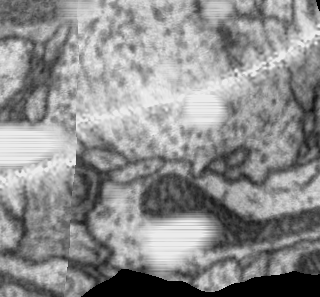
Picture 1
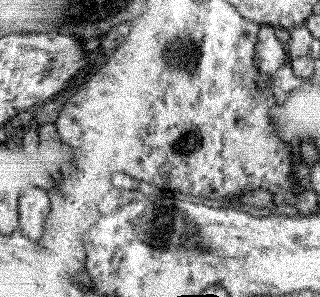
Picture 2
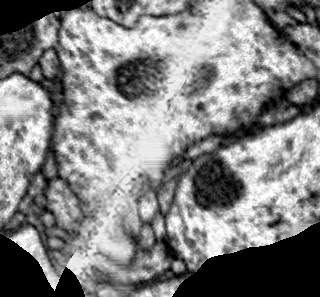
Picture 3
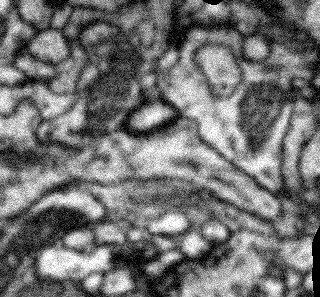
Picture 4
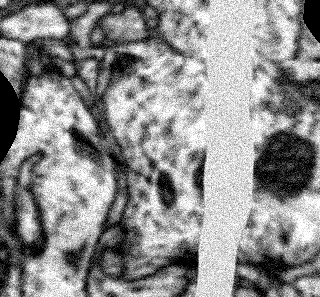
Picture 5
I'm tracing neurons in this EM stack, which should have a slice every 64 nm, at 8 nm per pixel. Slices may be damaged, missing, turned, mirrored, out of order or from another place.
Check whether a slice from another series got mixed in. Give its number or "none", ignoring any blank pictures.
4

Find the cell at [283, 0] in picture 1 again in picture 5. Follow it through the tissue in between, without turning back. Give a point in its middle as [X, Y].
[310, 289]

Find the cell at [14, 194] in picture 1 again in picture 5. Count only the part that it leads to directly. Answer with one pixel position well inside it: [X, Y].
[42, 21]

